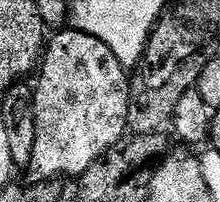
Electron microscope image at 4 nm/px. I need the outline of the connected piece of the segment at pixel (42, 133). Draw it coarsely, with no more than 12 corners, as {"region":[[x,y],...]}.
{"region":[[99,37],[48,40],[32,92],[38,183],[126,138],[130,76]]}

